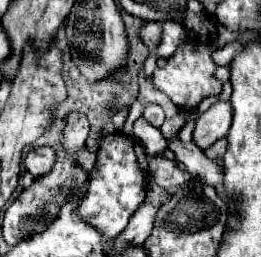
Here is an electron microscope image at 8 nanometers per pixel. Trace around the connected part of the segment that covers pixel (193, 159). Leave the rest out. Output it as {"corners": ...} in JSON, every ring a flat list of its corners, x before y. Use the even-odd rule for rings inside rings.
{"corners":[[179,138,169,140,169,150,175,152,175,160,183,162,191,176,197,176,201,184,221,186,223,182,223,166,205,156,205,152,197,144,183,144]]}

